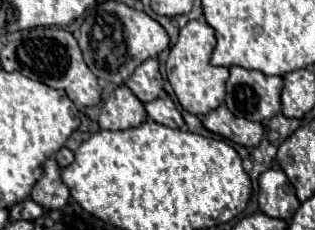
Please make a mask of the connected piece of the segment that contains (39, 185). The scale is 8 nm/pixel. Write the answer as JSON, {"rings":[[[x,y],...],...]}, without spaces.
{"rings":[[[51,157],[43,165],[43,177],[35,183],[31,199],[45,209],[63,209],[69,201],[69,187],[61,181],[61,169]]]}

